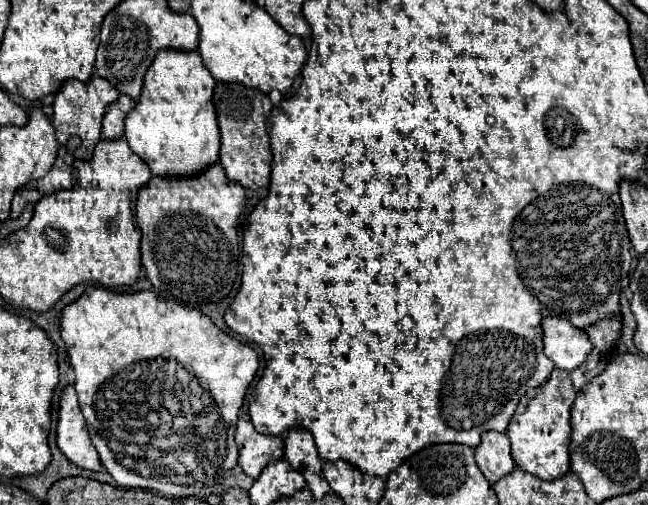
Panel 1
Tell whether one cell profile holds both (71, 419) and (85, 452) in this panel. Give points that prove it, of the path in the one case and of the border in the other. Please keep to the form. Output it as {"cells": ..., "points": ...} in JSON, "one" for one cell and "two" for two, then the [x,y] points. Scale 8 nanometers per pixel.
{"cells":"one","points":[[79,436]]}

